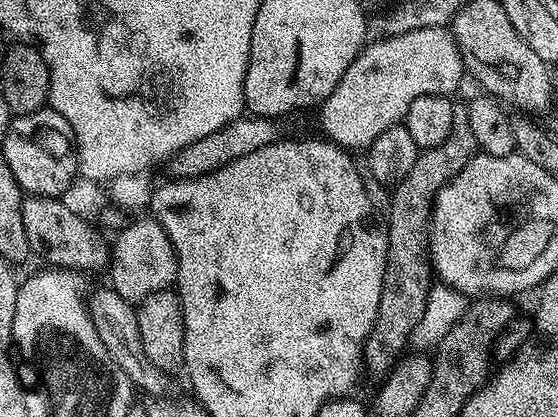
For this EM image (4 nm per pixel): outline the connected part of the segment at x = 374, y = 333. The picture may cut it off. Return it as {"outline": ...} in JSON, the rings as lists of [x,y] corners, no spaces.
{"outline":[[[465,105],[455,106],[448,137],[444,137],[440,145],[419,150],[412,169],[408,169],[408,177],[393,188],[390,223],[386,227],[386,272],[380,293],[380,309],[362,345],[365,370],[377,377],[389,375],[394,364],[402,358],[430,299],[430,212],[434,209],[434,198],[449,179],[468,166],[477,151],[476,136],[472,133],[472,125],[468,125],[468,109]]]}

